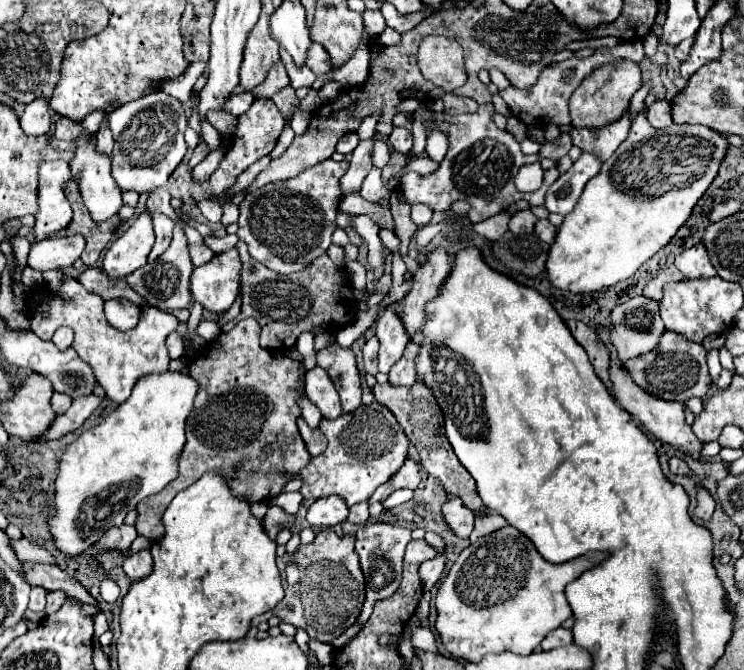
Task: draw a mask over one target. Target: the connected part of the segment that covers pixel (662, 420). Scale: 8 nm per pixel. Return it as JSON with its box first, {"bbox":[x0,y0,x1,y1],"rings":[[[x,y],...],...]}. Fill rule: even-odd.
{"bbox":[610,361,702,453],"rings":[[[618,361],[610,363],[610,381],[612,381],[612,393],[614,393],[616,401],[620,403],[620,407],[624,407],[642,425],[642,429],[646,429],[652,437],[660,439],[662,443],[668,443],[672,447],[678,447],[678,449],[684,449],[684,451],[692,451],[692,453],[698,453],[702,449],[702,443],[694,437],[690,425],[684,421],[684,407],[682,407],[682,403],[678,403],[678,401],[664,401],[664,399],[658,399],[658,397],[642,391],[634,383],[630,373],[620,367]]]}

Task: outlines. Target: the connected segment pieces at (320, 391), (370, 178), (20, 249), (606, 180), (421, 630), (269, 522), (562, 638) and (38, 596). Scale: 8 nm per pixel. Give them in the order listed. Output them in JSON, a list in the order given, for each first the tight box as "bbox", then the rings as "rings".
[{"bbox":[306,367,342,419],"rings":[[[320,367],[306,373],[306,397],[320,409],[324,419],[336,419],[342,415],[338,391]]]},{"bbox":[362,167,386,203],"rings":[[[372,167],[372,171],[366,175],[366,179],[362,183],[362,197],[366,201],[378,203],[384,197],[384,193],[386,193],[386,189],[384,189],[382,179],[380,179],[380,169]]]},{"bbox":[8,235,30,281],"rings":[[[12,235],[8,241],[10,241],[12,249],[14,249],[14,257],[18,259],[18,269],[14,273],[14,281],[20,281],[22,279],[22,271],[26,267],[26,255],[30,251],[30,241],[26,237],[20,237],[20,235]]]},{"bbox":[546,113,726,293],"rings":[[[638,113],[630,127],[626,143],[602,165],[602,171],[586,183],[574,211],[564,217],[556,239],[548,251],[546,273],[552,287],[570,293],[594,293],[632,277],[638,267],[656,251],[668,245],[674,233],[690,217],[694,205],[714,181],[726,153],[726,139],[704,125],[672,125],[670,129],[654,129],[646,113]]]},{"bbox":[404,625,438,651],"rings":[[[406,625],[404,633],[410,633],[412,637],[412,647],[416,649],[426,649],[426,651],[438,651],[436,649],[436,641],[434,641],[434,635],[428,627],[412,627],[412,625]]]},{"bbox":[262,505,294,539],"rings":[[[270,505],[266,515],[262,517],[262,527],[266,531],[266,535],[272,539],[276,539],[276,533],[284,527],[292,527],[294,525],[294,515],[284,513],[278,505]]]},{"bbox":[540,627,572,651],"rings":[[[558,627],[554,631],[550,631],[544,641],[540,643],[540,649],[544,651],[550,651],[550,649],[556,649],[556,647],[564,647],[564,645],[570,645],[572,643],[572,631],[564,629],[564,627]]]},{"bbox":[28,587,46,611],"rings":[[[32,587],[28,609],[32,609],[32,611],[44,611],[44,605],[46,605],[46,591],[42,587]]]}]

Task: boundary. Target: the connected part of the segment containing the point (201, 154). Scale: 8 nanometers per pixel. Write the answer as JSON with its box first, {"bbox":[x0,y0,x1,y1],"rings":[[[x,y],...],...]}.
{"bbox":[188,141,210,169],"rings":[[[200,141],[198,143],[198,147],[194,149],[194,153],[192,153],[192,157],[190,157],[190,161],[188,161],[188,169],[194,169],[202,159],[206,159],[206,155],[210,153],[210,147],[204,143],[204,141]]]}

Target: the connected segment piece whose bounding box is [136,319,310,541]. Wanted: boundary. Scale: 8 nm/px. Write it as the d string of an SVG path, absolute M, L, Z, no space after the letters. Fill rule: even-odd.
M244 319L236 323L234 329L222 333L216 341L206 345L206 349L188 363L190 369L188 375L198 381L198 395L194 399L194 411L186 419L186 445L182 449L178 479L174 479L174 483L170 483L170 487L164 487L158 495L150 495L138 503L136 507L138 535L144 535L152 541L162 539L164 535L162 513L166 511L166 507L170 505L170 501L176 497L178 491L190 487L206 471L216 471L220 475L224 473L232 495L242 497L250 503L258 503L258 501L274 499L282 491L284 483L310 461L310 453L306 451L304 441L296 427L296 419L302 415L302 409L298 405L298 399L302 397L302 383L304 383L300 363L288 357L282 359L274 357L270 351L262 349L258 341L260 341L258 323L254 319ZM266 445L270 447L268 453L264 451Z

